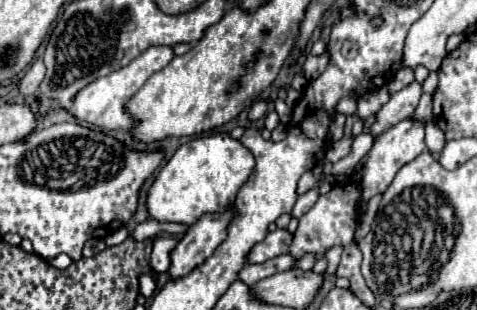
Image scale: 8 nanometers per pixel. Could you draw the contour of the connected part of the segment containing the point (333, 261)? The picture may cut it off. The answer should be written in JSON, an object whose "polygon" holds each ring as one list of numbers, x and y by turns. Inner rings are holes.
{"polygon":[[335,246,326,252,325,256,327,258,328,265,325,273,323,273,324,278,336,272,341,259,342,250,343,250,342,247]]}

